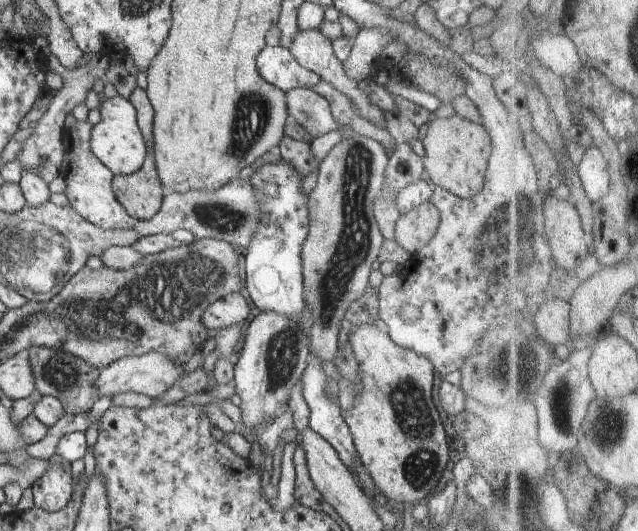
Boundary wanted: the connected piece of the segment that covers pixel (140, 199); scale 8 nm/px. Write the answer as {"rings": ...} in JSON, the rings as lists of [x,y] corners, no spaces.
{"rings":[[[154,147],[146,148],[146,157],[138,171],[130,175],[113,174],[111,186],[131,218],[149,220],[154,217],[166,194],[157,176]]]}

